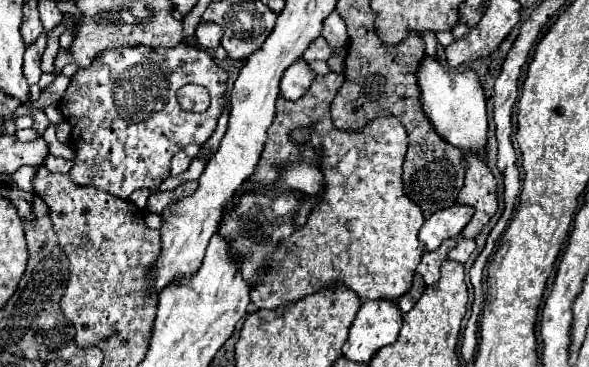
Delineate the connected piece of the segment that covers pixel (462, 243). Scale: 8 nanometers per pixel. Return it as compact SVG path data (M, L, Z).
M458 235L456 237L456 247L454 247L454 251L448 253L448 257L454 259L454 261L460 261L460 263L466 263L470 253L474 251L474 247L476 247L474 239L466 239L464 235Z

